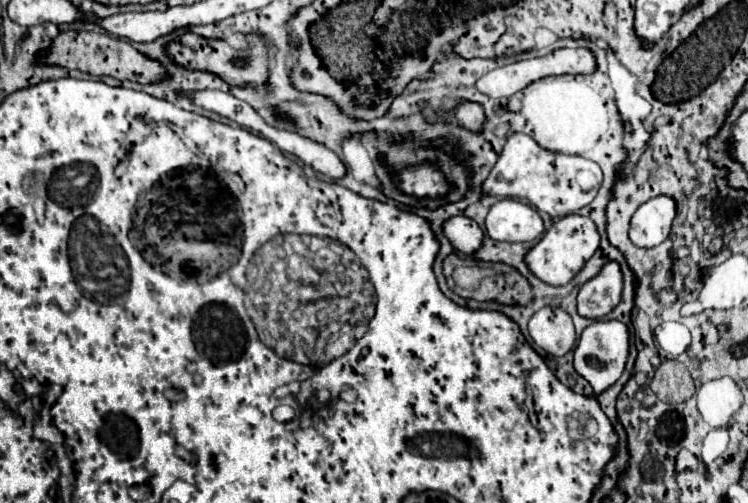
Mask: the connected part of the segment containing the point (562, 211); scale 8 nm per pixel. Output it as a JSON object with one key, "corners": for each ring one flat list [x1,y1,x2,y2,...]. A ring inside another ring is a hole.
{"corners":[[511,134,497,164,481,186,481,196,523,198,549,216,567,216,587,206,597,196,601,180,601,168,595,162,545,150,527,134]]}

